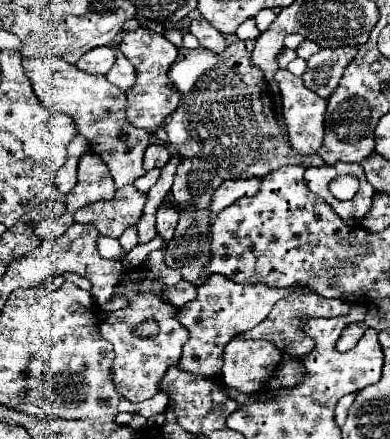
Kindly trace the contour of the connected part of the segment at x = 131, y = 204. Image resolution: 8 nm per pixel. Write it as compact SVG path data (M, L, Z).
M128 184L118 188L112 200L100 200L78 210L74 220L94 224L102 236L118 238L128 224L138 224L144 204L146 194Z

